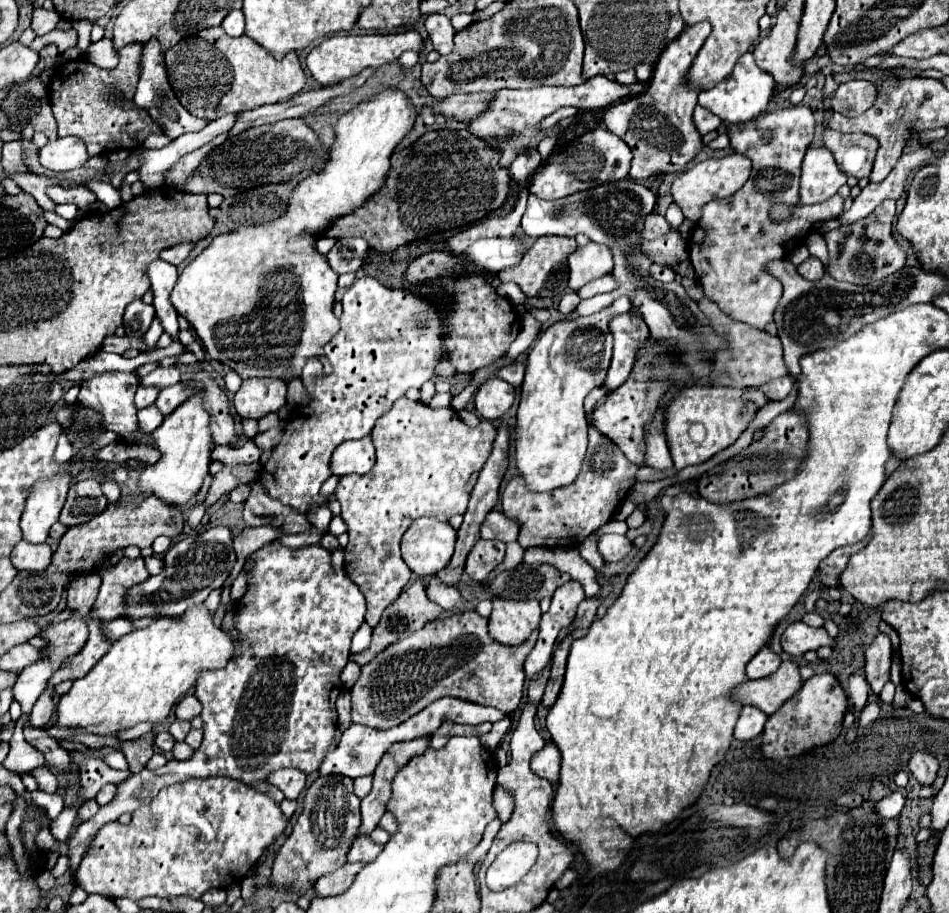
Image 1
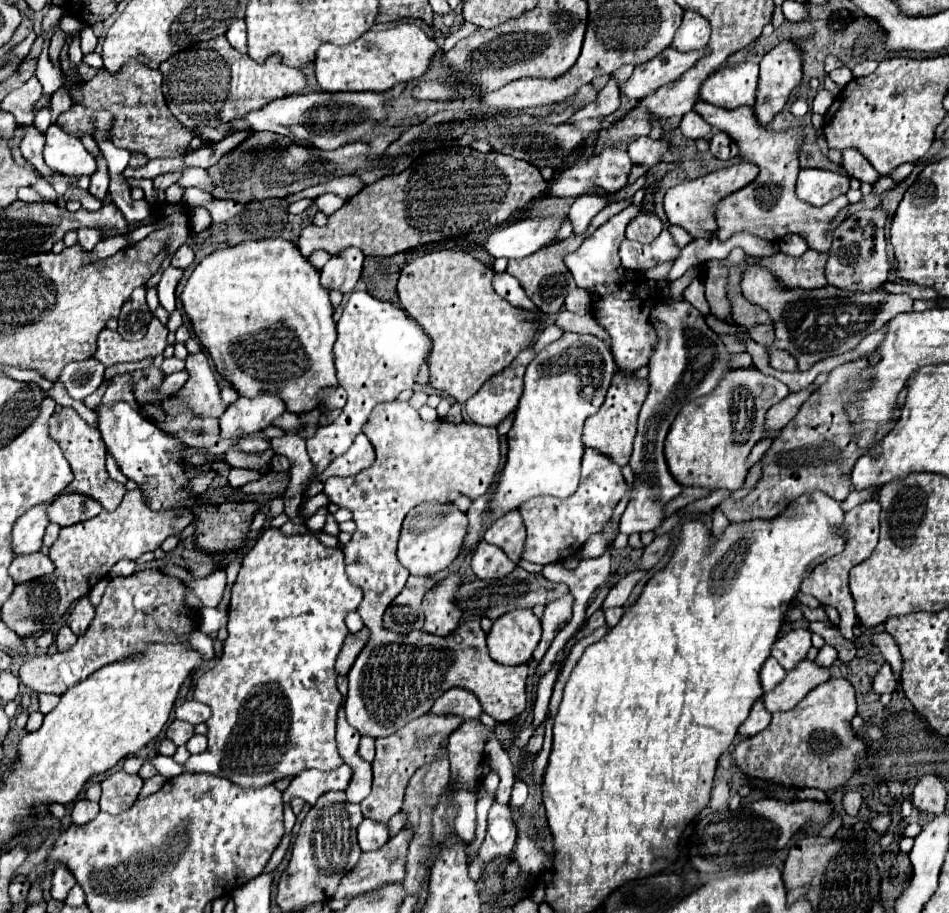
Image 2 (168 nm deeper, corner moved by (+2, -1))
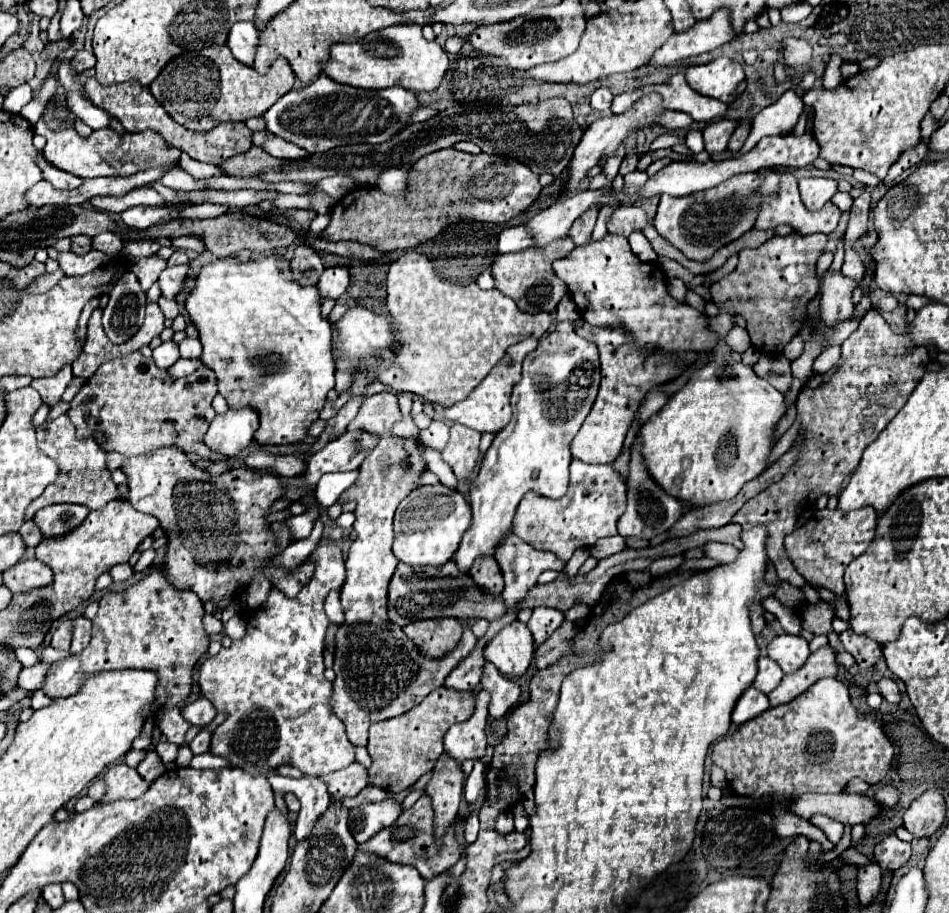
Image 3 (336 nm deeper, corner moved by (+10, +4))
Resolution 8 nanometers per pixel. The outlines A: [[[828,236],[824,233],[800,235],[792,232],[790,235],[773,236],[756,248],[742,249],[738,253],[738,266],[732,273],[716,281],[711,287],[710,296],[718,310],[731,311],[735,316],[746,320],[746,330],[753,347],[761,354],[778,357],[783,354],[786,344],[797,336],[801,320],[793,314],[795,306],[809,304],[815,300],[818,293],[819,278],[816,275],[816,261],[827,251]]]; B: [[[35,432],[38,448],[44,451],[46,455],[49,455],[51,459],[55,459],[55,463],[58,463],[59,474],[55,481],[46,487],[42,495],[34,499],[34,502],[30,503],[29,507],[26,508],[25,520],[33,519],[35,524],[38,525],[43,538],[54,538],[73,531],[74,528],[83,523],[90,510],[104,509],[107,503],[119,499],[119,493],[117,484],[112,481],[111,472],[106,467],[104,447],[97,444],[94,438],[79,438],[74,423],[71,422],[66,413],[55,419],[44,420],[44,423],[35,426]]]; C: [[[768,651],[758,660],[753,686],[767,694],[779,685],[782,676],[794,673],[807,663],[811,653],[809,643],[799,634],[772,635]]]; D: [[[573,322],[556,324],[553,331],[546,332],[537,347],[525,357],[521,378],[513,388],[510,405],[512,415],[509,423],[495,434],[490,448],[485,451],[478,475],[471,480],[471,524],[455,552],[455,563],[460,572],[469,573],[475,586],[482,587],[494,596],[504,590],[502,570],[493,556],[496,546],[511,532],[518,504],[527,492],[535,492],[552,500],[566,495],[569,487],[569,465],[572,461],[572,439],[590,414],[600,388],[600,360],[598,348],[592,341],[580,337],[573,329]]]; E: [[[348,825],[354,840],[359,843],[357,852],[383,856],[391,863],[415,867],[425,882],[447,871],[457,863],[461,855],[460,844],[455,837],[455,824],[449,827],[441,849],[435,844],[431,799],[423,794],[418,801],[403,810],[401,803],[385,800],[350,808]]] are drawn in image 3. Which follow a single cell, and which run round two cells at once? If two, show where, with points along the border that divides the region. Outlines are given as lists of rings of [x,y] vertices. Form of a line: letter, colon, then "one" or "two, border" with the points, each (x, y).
A: one
B: two, border (89, 510), (82, 504), (58, 502), (43, 506), (33, 515), (33, 518)
C: two, border (765, 653), (778, 665), (784, 674)
D: two, border (492, 556), (489, 554), (478, 556), (471, 564), (469, 572)
E: two, border (403, 810), (392, 824), (359, 844)

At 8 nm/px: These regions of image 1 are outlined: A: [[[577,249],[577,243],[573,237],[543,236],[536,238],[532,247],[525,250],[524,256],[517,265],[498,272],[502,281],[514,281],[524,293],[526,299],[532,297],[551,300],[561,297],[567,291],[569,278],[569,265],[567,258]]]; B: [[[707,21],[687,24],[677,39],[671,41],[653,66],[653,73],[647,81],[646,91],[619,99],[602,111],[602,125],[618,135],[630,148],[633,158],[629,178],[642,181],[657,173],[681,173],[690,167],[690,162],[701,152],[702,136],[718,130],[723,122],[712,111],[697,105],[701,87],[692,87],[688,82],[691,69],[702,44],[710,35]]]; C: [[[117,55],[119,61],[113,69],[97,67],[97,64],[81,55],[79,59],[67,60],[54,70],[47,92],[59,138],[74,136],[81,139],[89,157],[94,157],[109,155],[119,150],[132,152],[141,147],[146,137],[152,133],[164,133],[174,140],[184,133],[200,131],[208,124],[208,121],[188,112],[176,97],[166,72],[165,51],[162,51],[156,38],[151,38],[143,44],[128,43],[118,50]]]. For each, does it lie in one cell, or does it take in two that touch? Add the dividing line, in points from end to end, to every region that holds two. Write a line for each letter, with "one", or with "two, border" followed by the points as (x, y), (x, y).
A: one
B: two, border (697, 105), (692, 111), (692, 117), (695, 127), (702, 135)
C: two, border (143, 44), (138, 77), (132, 99), (135, 104), (147, 113), (160, 132)

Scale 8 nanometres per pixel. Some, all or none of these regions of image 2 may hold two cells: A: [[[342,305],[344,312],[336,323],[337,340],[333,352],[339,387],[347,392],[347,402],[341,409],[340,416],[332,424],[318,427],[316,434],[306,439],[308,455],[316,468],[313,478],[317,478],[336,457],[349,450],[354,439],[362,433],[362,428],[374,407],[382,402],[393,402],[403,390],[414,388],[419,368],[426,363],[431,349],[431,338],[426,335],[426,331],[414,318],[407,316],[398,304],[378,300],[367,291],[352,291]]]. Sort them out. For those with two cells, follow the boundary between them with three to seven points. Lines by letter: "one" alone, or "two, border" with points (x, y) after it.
A: one

